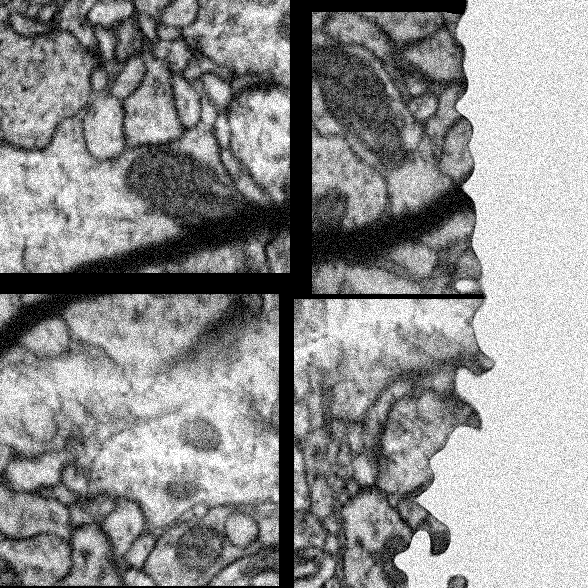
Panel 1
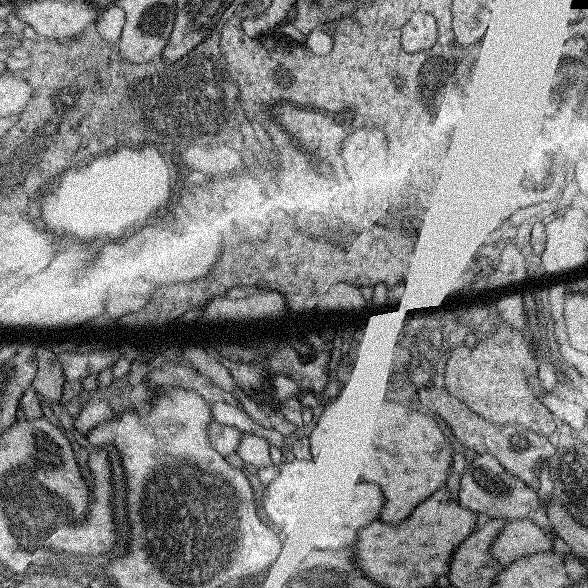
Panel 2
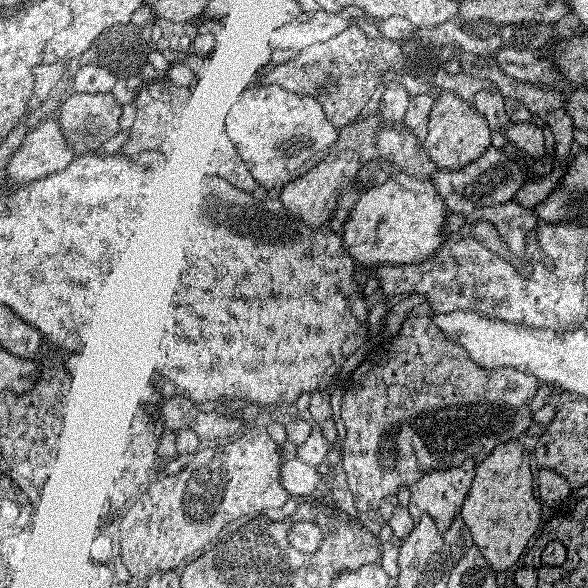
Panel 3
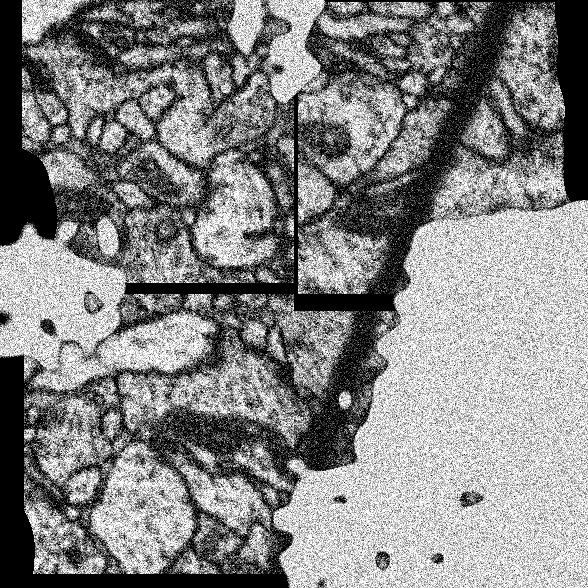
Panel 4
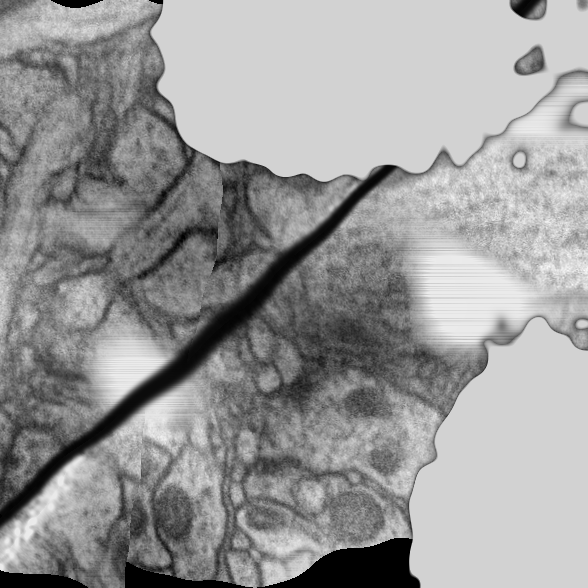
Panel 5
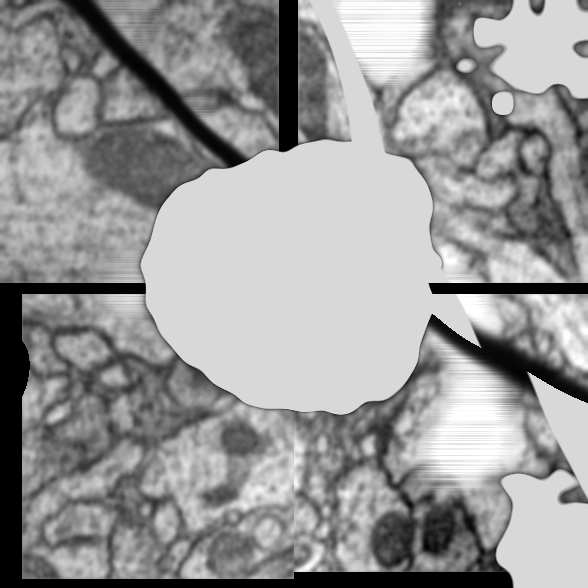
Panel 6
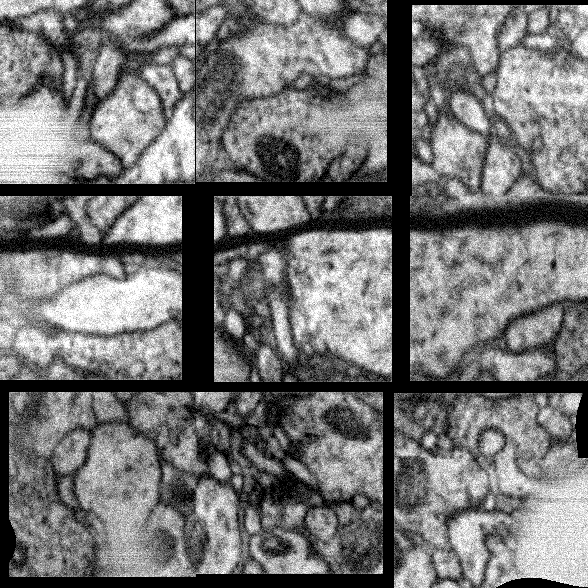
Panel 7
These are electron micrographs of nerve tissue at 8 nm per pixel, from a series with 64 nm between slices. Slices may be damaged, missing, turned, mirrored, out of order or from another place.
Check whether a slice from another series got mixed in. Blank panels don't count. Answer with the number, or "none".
2

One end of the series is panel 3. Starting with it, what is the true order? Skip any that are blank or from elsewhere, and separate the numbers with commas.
3, 4, 7, 5, 1, 6

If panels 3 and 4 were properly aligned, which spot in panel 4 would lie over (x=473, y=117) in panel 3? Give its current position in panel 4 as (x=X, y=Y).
(x=174, y=116)

